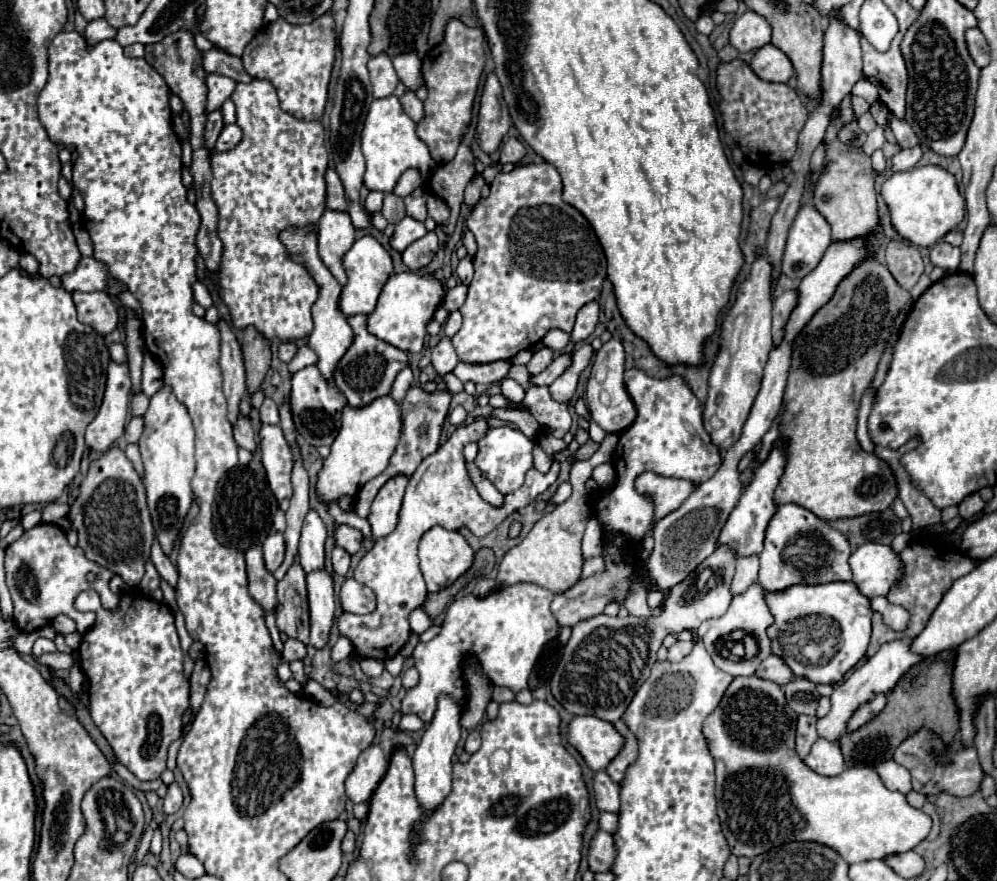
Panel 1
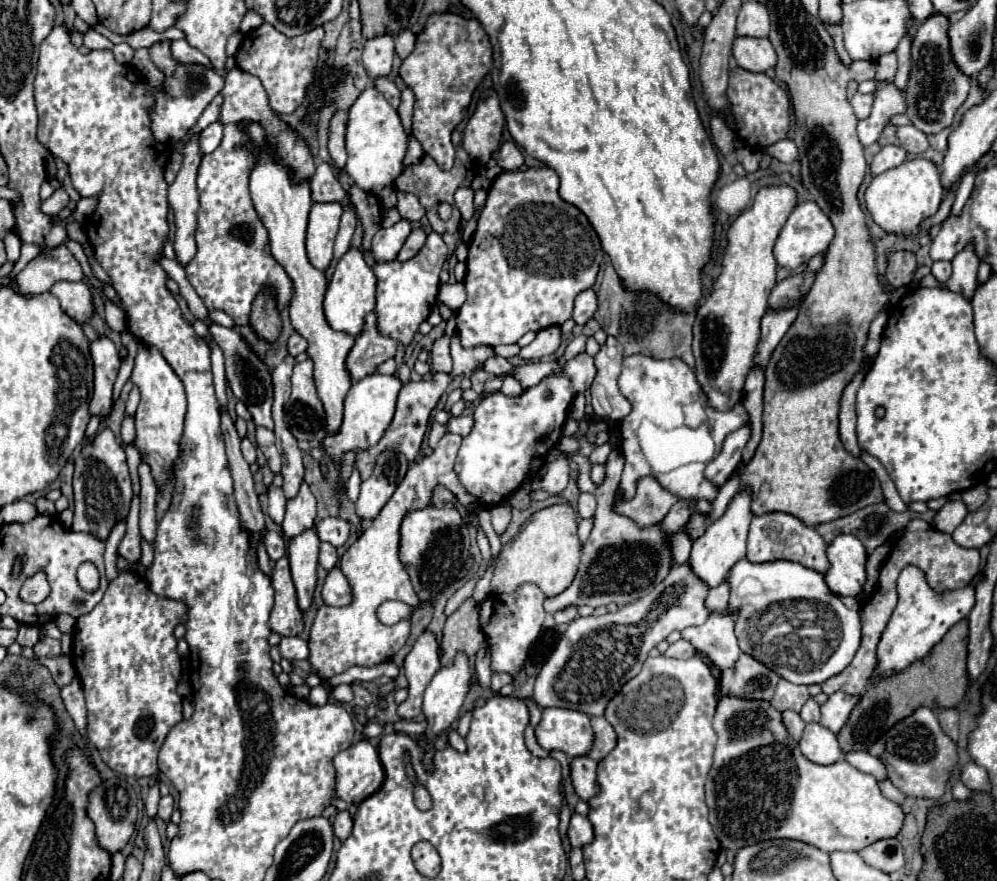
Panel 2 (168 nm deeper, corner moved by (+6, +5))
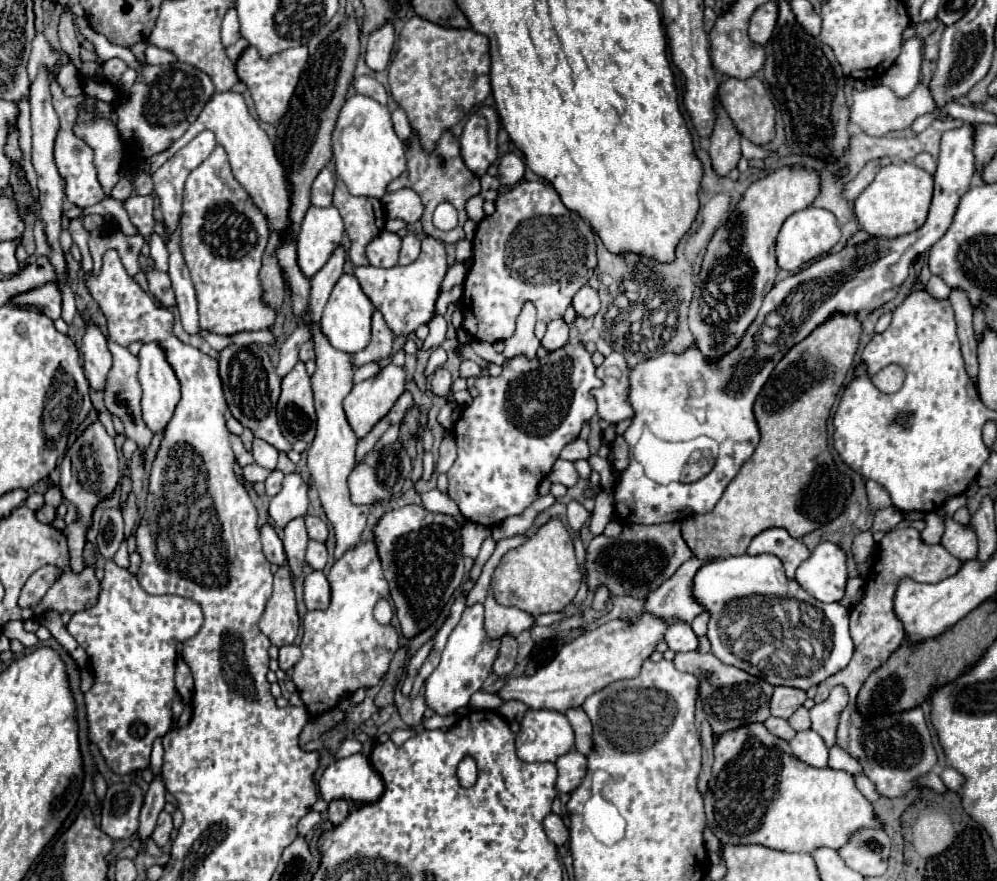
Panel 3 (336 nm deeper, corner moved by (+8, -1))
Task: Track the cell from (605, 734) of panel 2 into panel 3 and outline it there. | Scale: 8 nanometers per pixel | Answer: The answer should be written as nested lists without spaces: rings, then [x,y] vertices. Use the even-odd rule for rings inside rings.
[[[567,709],[565,717],[569,719],[573,733],[575,733],[575,749],[583,755],[591,751],[591,723],[585,711],[581,709]]]

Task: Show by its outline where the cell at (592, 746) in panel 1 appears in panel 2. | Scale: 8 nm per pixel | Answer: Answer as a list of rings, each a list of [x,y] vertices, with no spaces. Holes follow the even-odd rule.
[[[543,709],[543,719],[539,727],[535,729],[535,735],[543,749],[547,751],[559,749],[559,751],[565,751],[569,757],[587,755],[595,743],[595,733],[593,733],[589,715],[581,711],[573,711],[573,709]]]

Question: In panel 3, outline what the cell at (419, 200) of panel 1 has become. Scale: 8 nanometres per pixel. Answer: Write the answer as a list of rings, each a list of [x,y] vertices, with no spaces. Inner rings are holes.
[[[399,189],[385,193],[381,197],[387,219],[403,219],[405,223],[415,223],[423,215],[423,203],[413,189]]]

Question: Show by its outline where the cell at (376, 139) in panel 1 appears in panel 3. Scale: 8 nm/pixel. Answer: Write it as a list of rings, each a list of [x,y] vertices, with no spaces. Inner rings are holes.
[[[353,95],[345,101],[335,131],[333,131],[333,159],[339,179],[347,185],[351,195],[377,197],[387,191],[387,185],[405,171],[403,141],[395,135],[391,113],[385,105],[365,95]]]

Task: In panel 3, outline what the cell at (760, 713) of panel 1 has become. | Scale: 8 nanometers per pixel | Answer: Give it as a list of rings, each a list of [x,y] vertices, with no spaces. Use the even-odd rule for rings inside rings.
[[[753,723],[739,727],[737,731],[727,731],[715,741],[715,763],[713,777],[709,781],[709,791],[705,795],[705,815],[707,825],[723,845],[757,843],[785,853],[811,853],[817,847],[841,847],[847,835],[861,827],[881,827],[875,819],[871,803],[855,787],[853,775],[835,769],[815,769],[801,763],[791,751],[787,741],[777,739],[767,731],[763,723]],[[745,747],[745,761],[735,759]]]

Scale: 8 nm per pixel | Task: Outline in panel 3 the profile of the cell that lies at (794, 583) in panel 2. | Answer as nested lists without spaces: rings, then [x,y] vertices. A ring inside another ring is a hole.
[[[737,555],[731,559],[713,559],[699,567],[693,577],[691,595],[709,613],[707,639],[711,653],[727,665],[747,671],[771,685],[787,685],[807,691],[811,685],[819,685],[833,673],[845,669],[853,657],[853,641],[849,635],[849,611],[839,603],[825,605],[813,599],[797,581],[785,577],[781,561],[775,555]],[[793,607],[799,607],[799,617],[793,617]],[[811,621],[811,623],[809,623]],[[725,623],[729,625],[725,629]],[[737,627],[745,627],[743,635],[737,635]],[[811,645],[811,647],[809,647]]]

